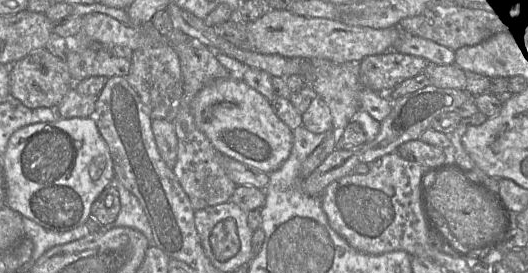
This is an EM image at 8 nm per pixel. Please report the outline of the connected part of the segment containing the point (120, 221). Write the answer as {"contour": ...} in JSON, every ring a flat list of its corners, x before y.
{"contour":[[114,174,114,184,116,185,119,191,119,200,120,200,120,211,118,216,116,217,115,221,107,227,130,227,140,231,148,240,150,246,155,245,153,240,153,234,148,223,146,214,140,205,138,199,129,192,122,184,116,182,115,174]]}

